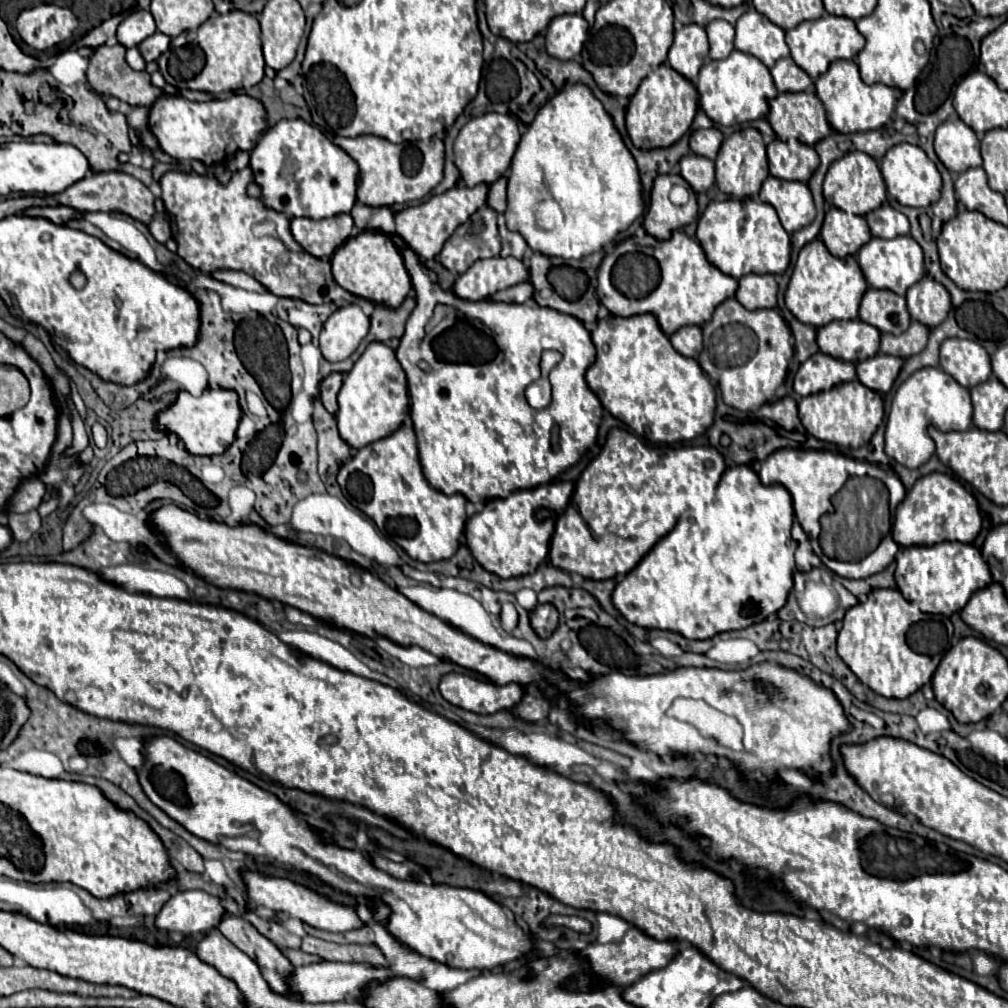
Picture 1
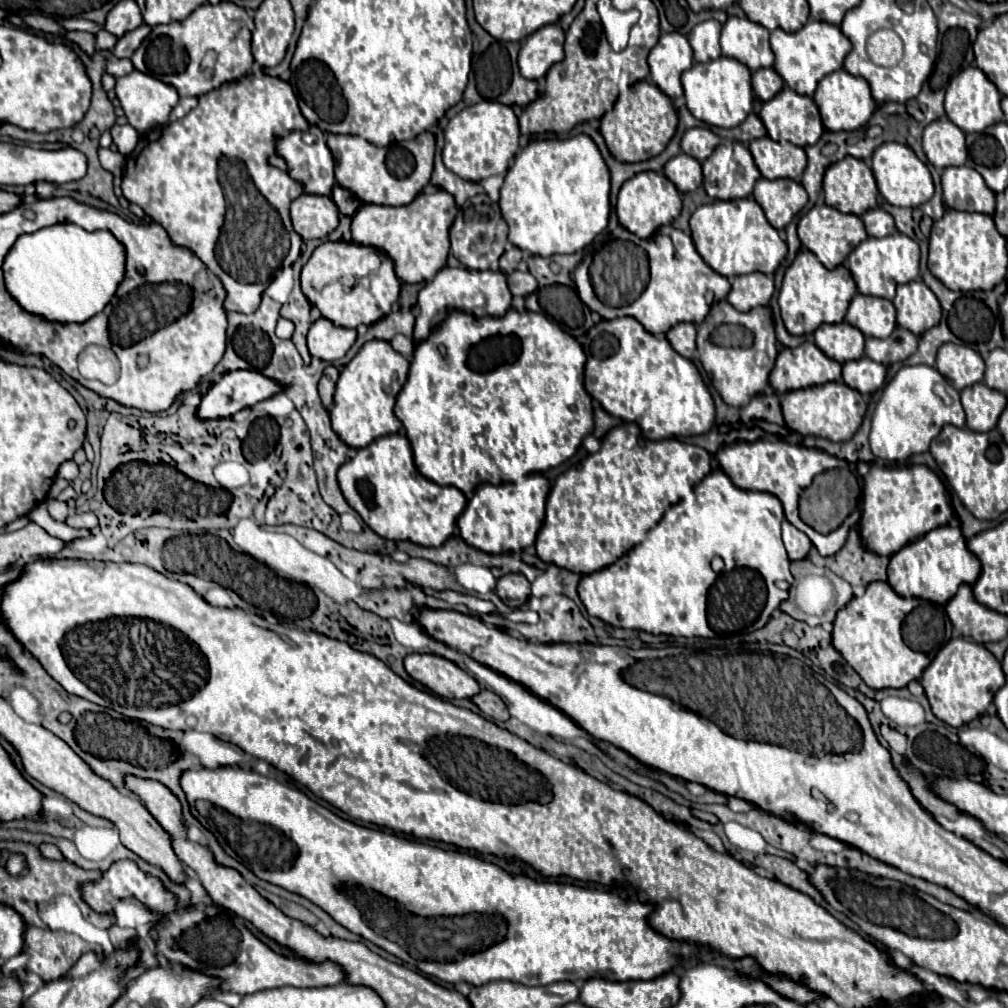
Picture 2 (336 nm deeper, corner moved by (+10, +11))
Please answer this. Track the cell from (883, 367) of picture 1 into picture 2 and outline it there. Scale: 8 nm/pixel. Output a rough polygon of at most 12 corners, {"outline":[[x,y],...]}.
{"outline":[[866,356],[842,364],[860,394],[882,388],[886,368]]}

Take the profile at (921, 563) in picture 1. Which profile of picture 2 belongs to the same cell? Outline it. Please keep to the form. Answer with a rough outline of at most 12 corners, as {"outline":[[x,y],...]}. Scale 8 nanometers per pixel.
{"outline":[[940,526],[892,554],[888,584],[946,604],[976,584],[980,560]]}

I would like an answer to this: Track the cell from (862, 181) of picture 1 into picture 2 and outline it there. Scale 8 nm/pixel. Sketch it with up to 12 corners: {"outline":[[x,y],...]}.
{"outline":[[852,156],[824,174],[826,204],[862,216],[878,206],[872,170]]}

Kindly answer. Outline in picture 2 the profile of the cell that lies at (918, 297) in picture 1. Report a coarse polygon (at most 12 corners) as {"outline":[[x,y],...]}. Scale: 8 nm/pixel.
{"outline":[[922,282],[902,284],[892,300],[898,326],[922,336],[942,306]]}

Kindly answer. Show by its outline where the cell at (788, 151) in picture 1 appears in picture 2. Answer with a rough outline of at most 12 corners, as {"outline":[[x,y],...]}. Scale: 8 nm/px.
{"outline":[[770,136],[752,140],[762,178],[800,180],[806,152]]}

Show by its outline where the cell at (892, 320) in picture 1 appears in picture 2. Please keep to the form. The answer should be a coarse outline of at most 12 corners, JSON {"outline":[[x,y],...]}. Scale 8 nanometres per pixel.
{"outline":[[856,294],[846,322],[864,336],[896,328],[890,300]]}

